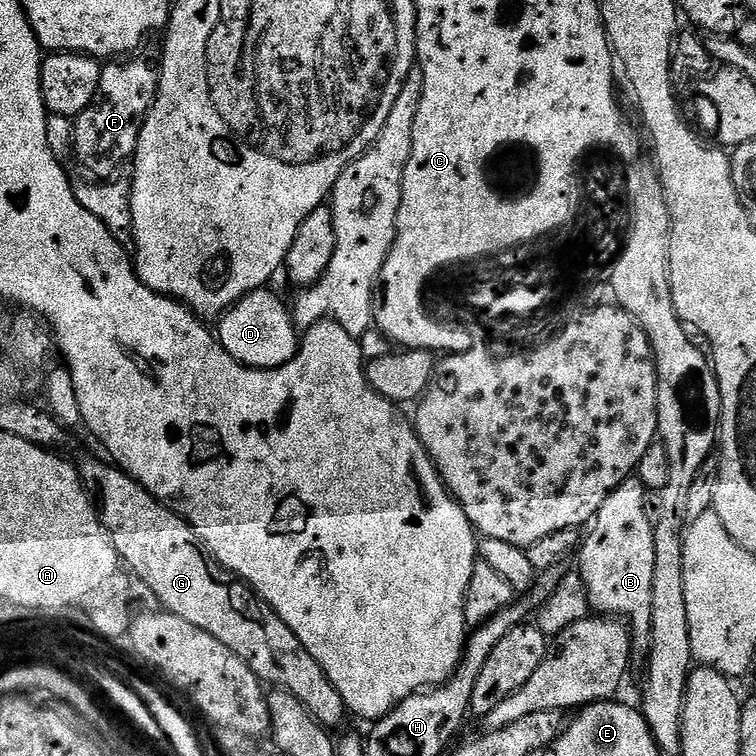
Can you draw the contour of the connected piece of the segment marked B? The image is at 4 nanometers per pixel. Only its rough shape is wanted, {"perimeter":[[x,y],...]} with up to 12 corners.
{"perimeter":[[623,480],[591,521],[578,571],[592,612],[652,647],[648,489]]}

